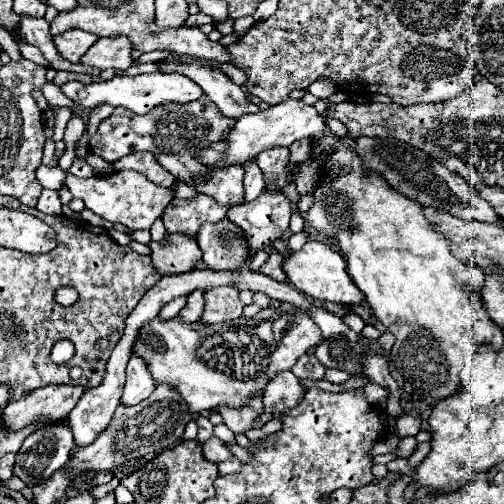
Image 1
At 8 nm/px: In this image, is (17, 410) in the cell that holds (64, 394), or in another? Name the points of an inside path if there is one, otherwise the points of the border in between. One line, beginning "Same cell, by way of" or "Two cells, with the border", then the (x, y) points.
Same cell, by way of (22, 409)

